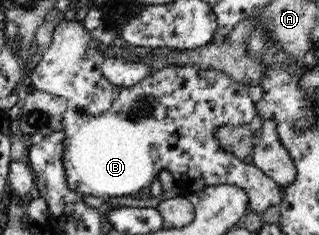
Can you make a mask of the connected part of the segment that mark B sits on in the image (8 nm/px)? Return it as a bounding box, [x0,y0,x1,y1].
[30,21,284,213]

